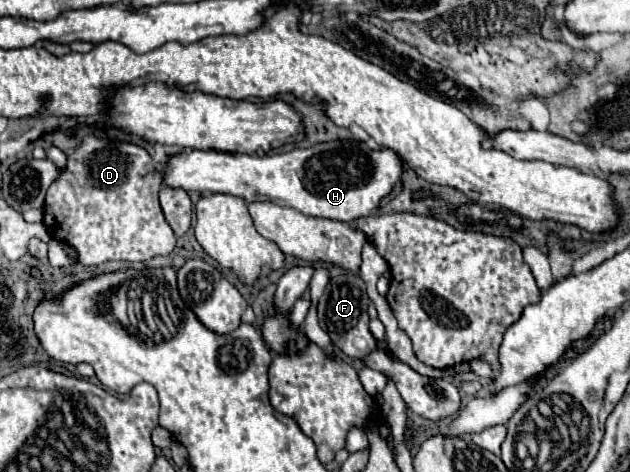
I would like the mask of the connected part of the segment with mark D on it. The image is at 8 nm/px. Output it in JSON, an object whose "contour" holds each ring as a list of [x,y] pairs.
{"contour":[[[87,135],[81,147],[69,155],[67,167],[47,191],[43,219],[45,227],[59,241],[73,245],[77,251],[77,259],[83,265],[99,265],[109,259],[147,261],[155,255],[169,255],[177,240],[159,207],[161,173],[161,163],[155,163],[143,147],[111,141],[107,137]]]}

